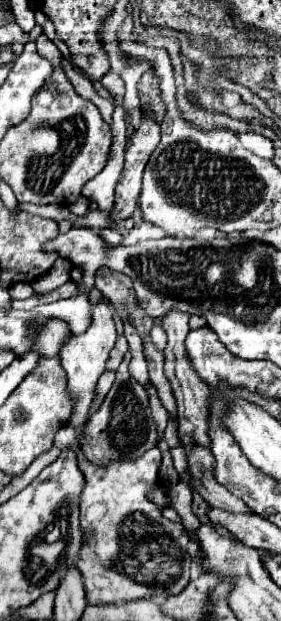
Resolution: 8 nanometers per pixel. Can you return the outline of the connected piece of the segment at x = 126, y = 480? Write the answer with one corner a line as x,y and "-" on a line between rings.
159,447
145,451
135,461
117,459
103,467
87,461
81,451
75,453
79,469
85,475
85,487
81,491
81,503
79,503
79,517
81,517
79,527
83,527
83,547
79,549
77,569
83,575
87,601
93,605
127,603
143,597
149,599
163,591
169,591
171,595
181,593
189,583
191,555
187,551
191,541
187,539
187,535
183,535
183,527
179,523
165,519
161,515
161,509
145,497
145,491
153,489
159,481
159,463
161,463

